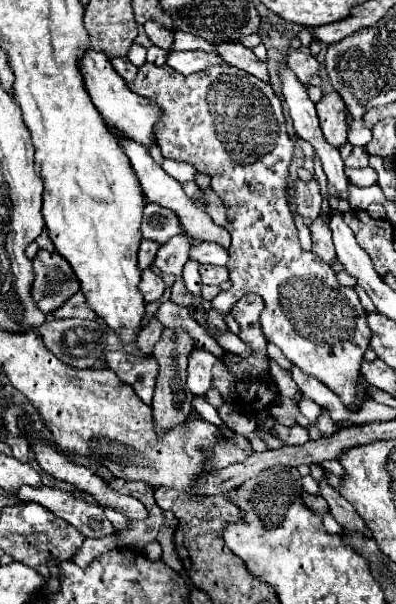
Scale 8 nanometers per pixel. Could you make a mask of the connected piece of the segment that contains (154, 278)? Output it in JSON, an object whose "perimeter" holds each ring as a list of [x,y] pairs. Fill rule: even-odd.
{"perimeter":[[[147,269],[147,271],[143,271],[139,289],[141,289],[145,301],[153,303],[153,301],[161,299],[161,295],[165,291],[165,283],[163,283],[163,279],[159,279],[159,275],[155,275],[151,269]]]}

